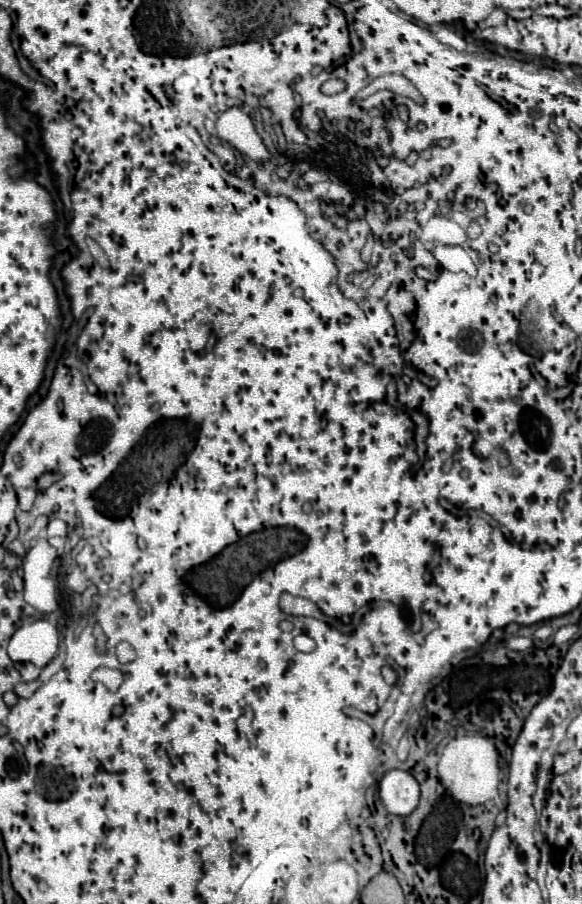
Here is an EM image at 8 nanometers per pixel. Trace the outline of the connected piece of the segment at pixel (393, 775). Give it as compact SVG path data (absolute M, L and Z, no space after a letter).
M390 770L378 784L378 794L384 808L396 816L408 816L418 806L420 786L404 770Z

